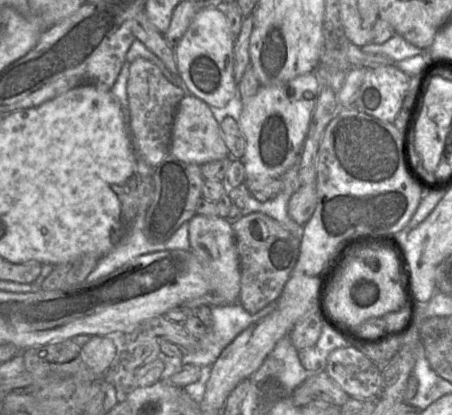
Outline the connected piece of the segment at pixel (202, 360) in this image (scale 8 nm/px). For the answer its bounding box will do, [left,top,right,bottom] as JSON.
[183,303,276,368]

